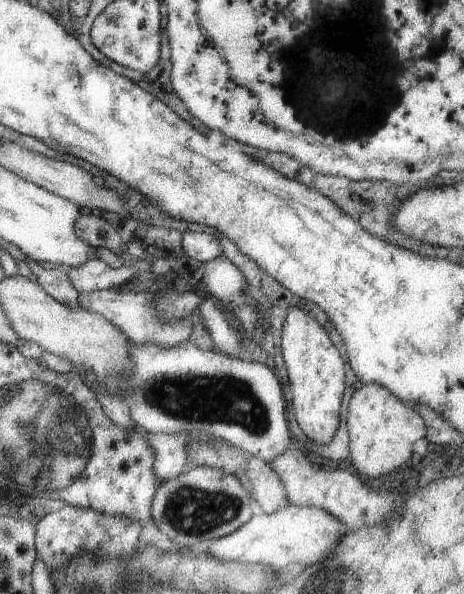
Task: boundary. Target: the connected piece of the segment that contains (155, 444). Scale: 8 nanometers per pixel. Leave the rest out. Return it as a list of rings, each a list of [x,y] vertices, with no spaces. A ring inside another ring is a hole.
[[[181,431],[174,435],[142,432],[146,434],[149,448],[152,448],[152,469],[159,482],[164,482],[184,471],[185,443],[191,434],[190,431]]]

